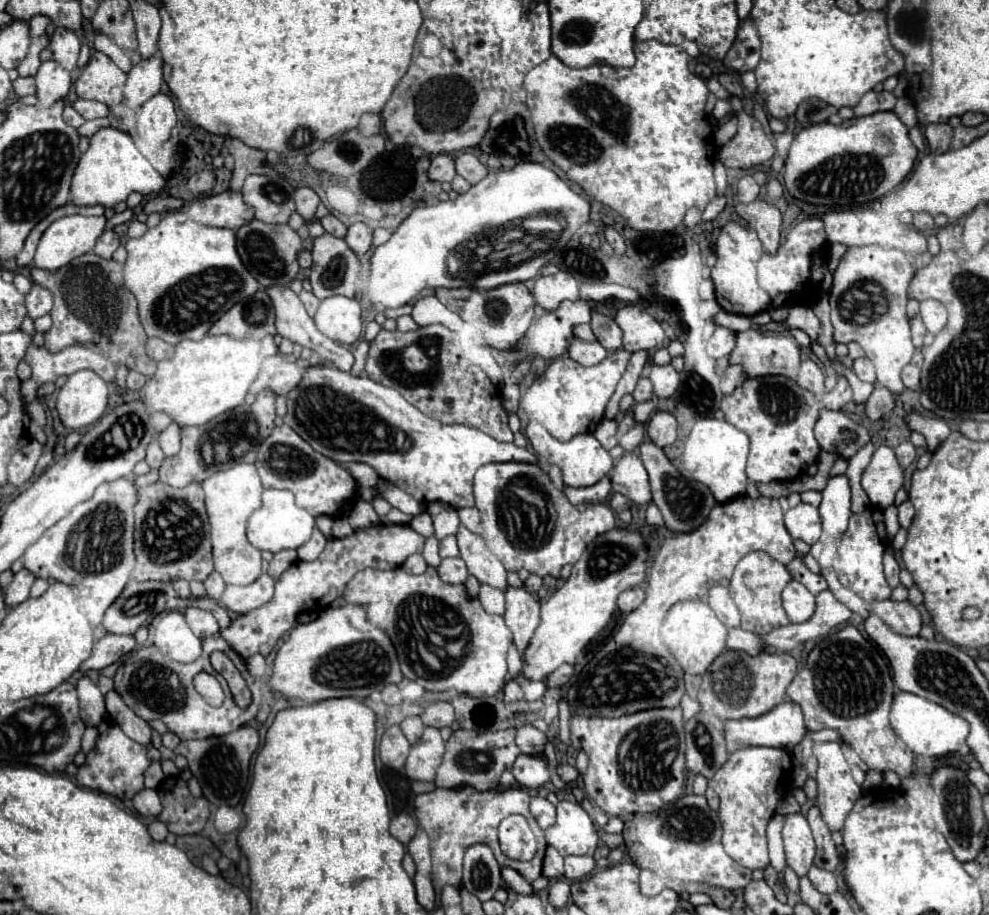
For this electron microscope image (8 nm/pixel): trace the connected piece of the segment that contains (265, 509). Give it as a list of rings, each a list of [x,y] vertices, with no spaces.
[[[264,490],[262,508],[256,510],[248,520],[248,540],[258,550],[268,550],[272,554],[286,548],[300,548],[308,542],[312,530],[316,526],[316,518],[306,510],[294,504],[294,496],[288,490]]]

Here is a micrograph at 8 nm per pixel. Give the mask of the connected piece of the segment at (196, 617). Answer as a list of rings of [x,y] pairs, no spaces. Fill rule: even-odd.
[[[186,608],[186,610],[184,610],[184,616],[186,616],[188,626],[190,626],[190,628],[194,630],[194,634],[198,634],[200,638],[204,638],[204,636],[212,636],[212,634],[216,634],[216,632],[220,630],[216,618],[214,618],[208,610]]]

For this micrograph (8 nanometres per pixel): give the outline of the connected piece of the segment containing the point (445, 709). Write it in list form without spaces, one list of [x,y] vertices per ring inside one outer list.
[[[436,702],[430,704],[424,714],[422,714],[422,722],[426,726],[434,726],[434,728],[442,728],[442,726],[452,726],[454,722],[454,708],[448,702]]]

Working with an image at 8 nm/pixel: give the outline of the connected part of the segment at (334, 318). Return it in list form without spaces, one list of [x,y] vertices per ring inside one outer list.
[[[336,294],[334,298],[324,298],[314,322],[322,334],[338,344],[354,344],[362,338],[362,310],[354,298]]]

